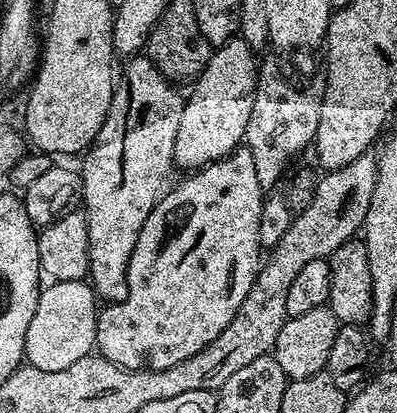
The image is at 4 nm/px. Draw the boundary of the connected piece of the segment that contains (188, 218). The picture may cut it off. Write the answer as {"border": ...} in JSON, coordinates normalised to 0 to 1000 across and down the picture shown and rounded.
{"border":[[[617,358],[587,363],[574,380],[557,383],[552,392],[529,392],[504,412],[471,419],[461,431],[469,433],[441,460],[421,458],[411,467],[383,504],[373,533],[363,533],[363,552],[353,552],[353,571],[343,581],[343,600],[332,610],[332,630],[322,639],[317,661],[322,717],[310,731],[259,738],[247,755],[244,855],[282,872],[282,881],[325,896],[433,891],[438,881],[453,881],[474,872],[479,862],[494,862],[494,852],[524,843],[524,833],[534,833],[534,823],[544,823],[574,794],[574,785],[584,785],[584,770],[594,765],[594,755],[605,755],[605,741],[615,736],[615,722],[625,717],[655,651],[655,627],[665,615],[665,598],[655,581],[655,513],[665,487],[665,462],[655,455],[652,429],[645,426],[645,395],[635,387],[635,368]]]}

